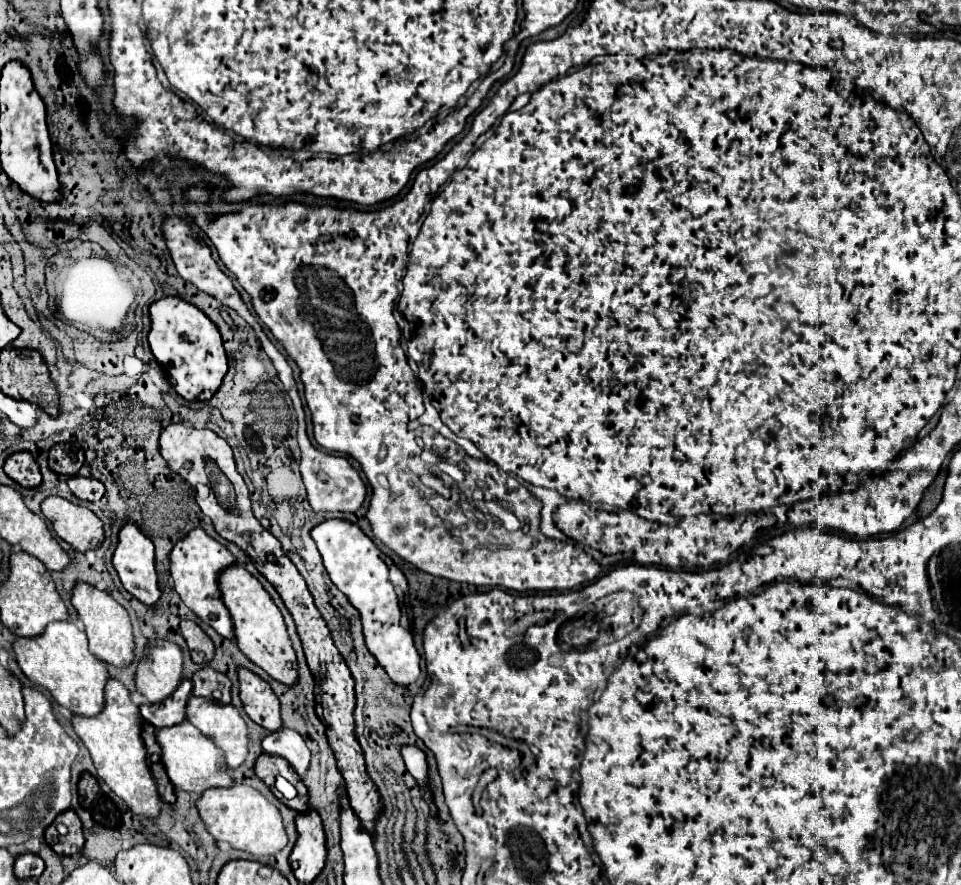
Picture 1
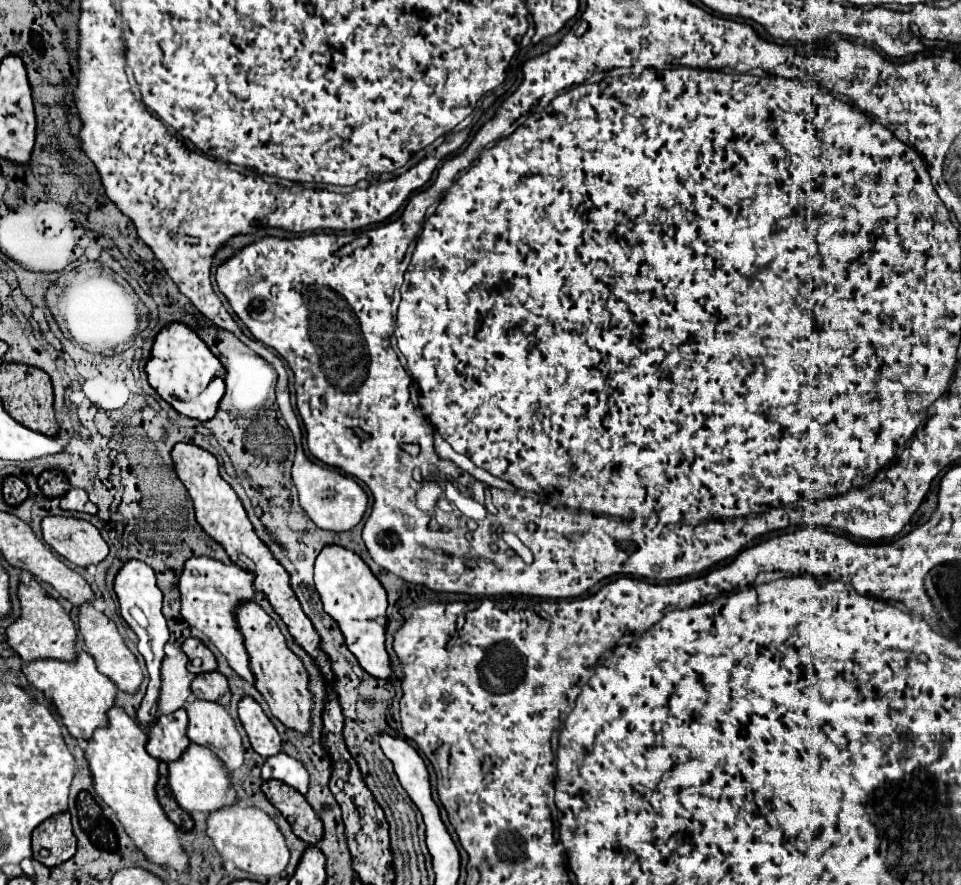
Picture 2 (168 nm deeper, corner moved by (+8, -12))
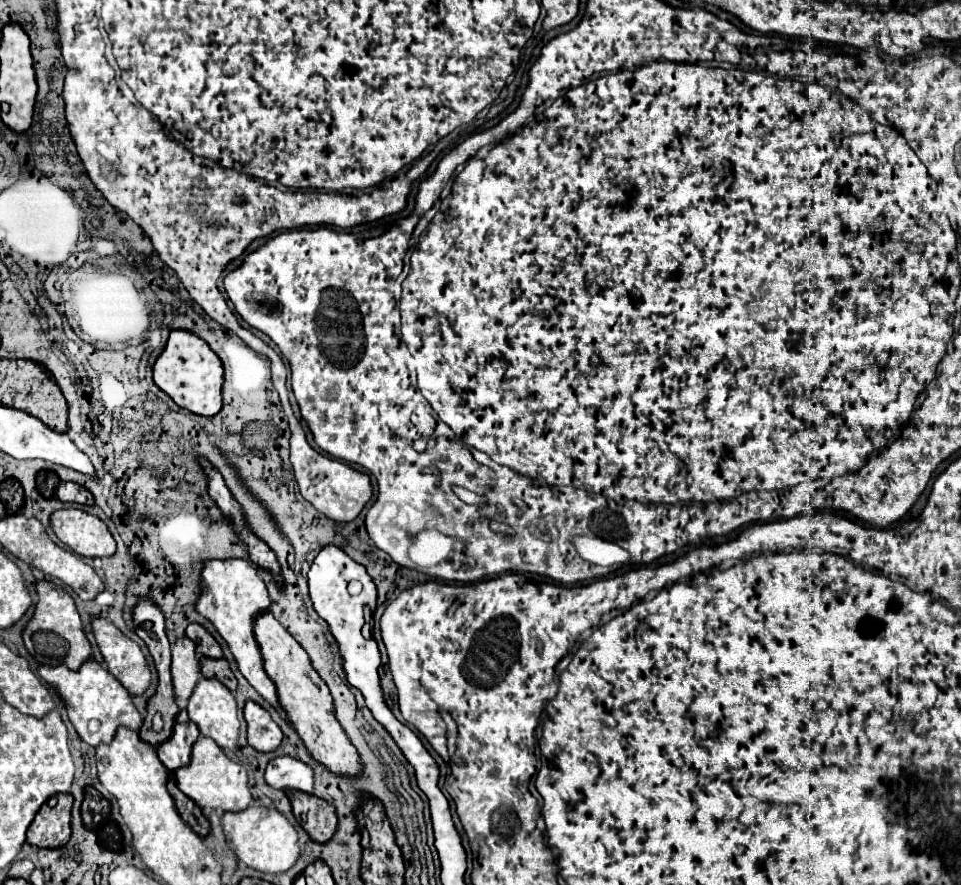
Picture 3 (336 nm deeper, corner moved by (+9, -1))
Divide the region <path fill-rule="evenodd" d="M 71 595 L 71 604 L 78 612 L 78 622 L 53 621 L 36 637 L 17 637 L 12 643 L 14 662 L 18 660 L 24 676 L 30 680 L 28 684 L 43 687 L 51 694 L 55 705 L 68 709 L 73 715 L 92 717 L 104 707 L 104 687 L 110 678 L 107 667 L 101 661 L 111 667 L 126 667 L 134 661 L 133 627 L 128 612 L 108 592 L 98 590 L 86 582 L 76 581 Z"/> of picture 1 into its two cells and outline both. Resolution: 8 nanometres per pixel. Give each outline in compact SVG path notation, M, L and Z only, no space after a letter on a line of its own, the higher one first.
M76 581L71 589L71 604L78 612L78 622L85 630L89 650L111 667L126 667L134 661L134 636L130 616L108 592L86 582Z
M53 621L46 625L42 634L36 637L17 637L12 643L14 662L18 660L18 666L22 668L24 676L30 680L28 684L43 687L51 694L51 700L55 705L68 709L73 715L92 717L99 714L104 707L104 687L110 678L105 667L89 650L89 642L79 622Z

